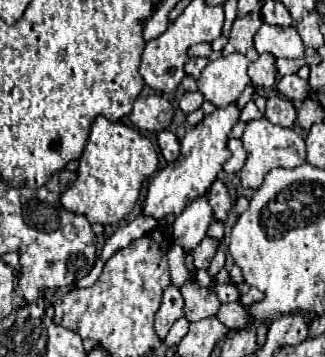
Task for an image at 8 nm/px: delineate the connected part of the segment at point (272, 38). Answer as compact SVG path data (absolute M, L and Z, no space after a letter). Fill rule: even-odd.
M262 22L254 36L254 46L258 54L270 52L276 58L302 58L304 54L304 44L294 26L282 28Z

